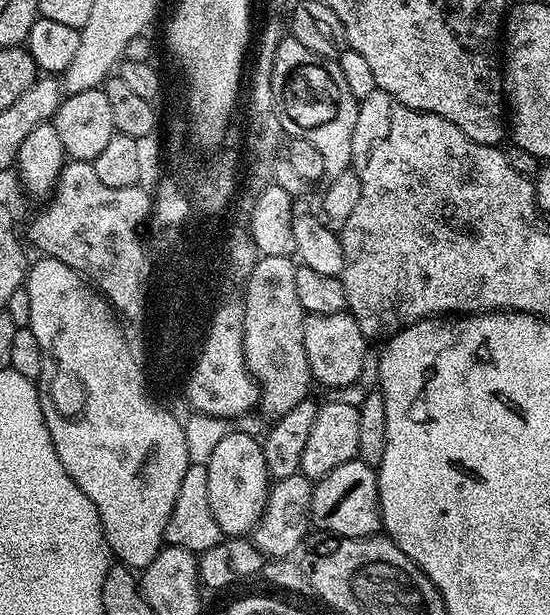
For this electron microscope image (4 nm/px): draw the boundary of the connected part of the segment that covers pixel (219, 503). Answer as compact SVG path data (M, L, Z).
M228 432L226 439L222 439L222 443L218 443L218 447L214 447L214 452L210 454L206 465L206 480L210 494L210 511L214 511L214 519L225 537L242 537L251 534L264 513L270 488L263 444L257 438L255 441L248 433Z

